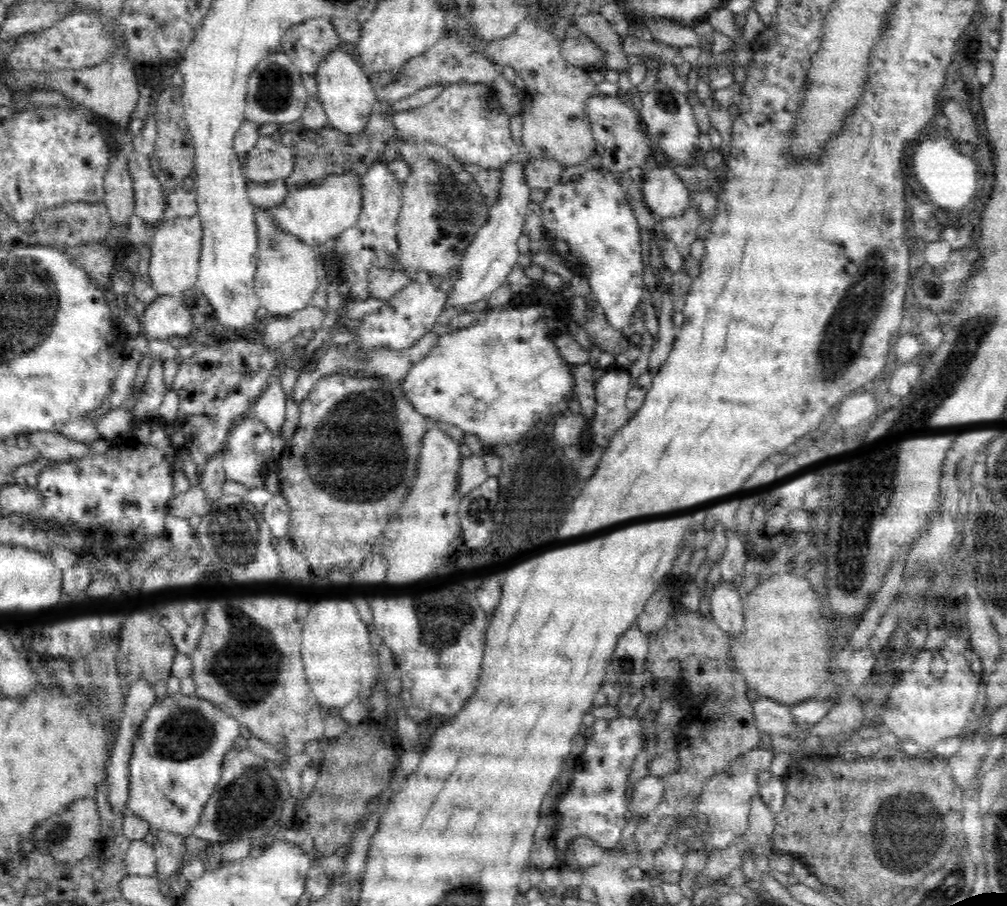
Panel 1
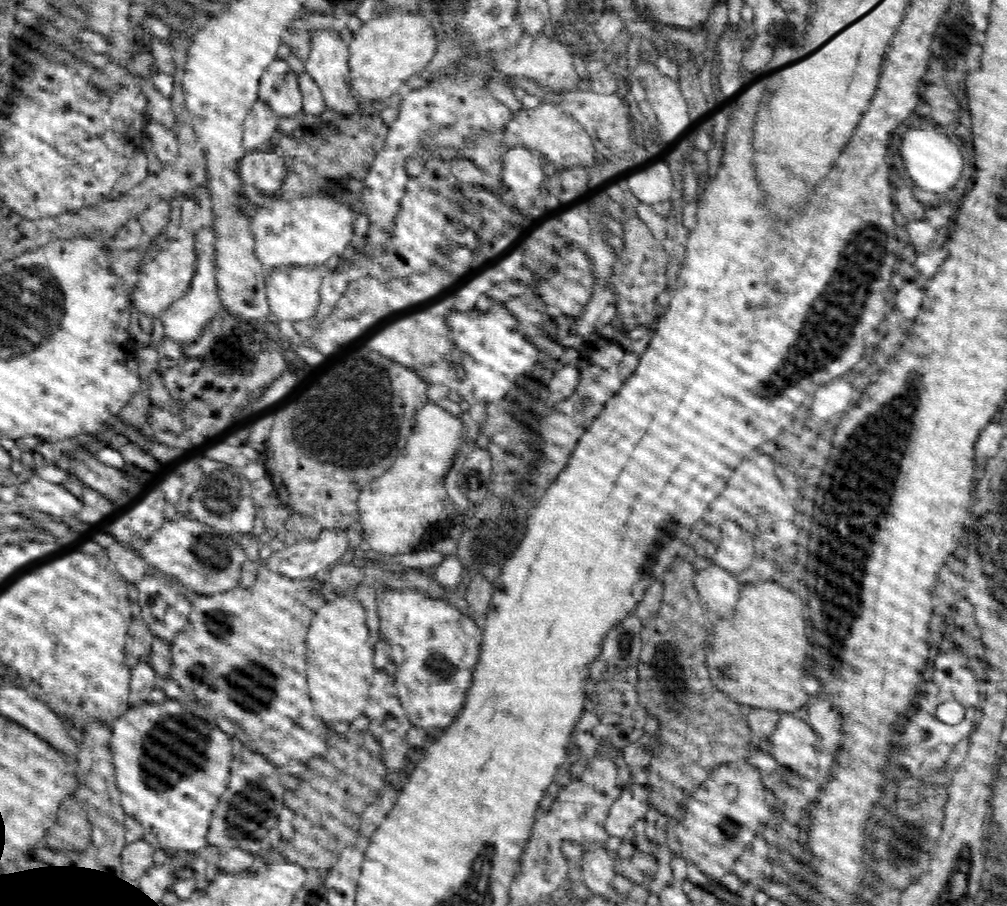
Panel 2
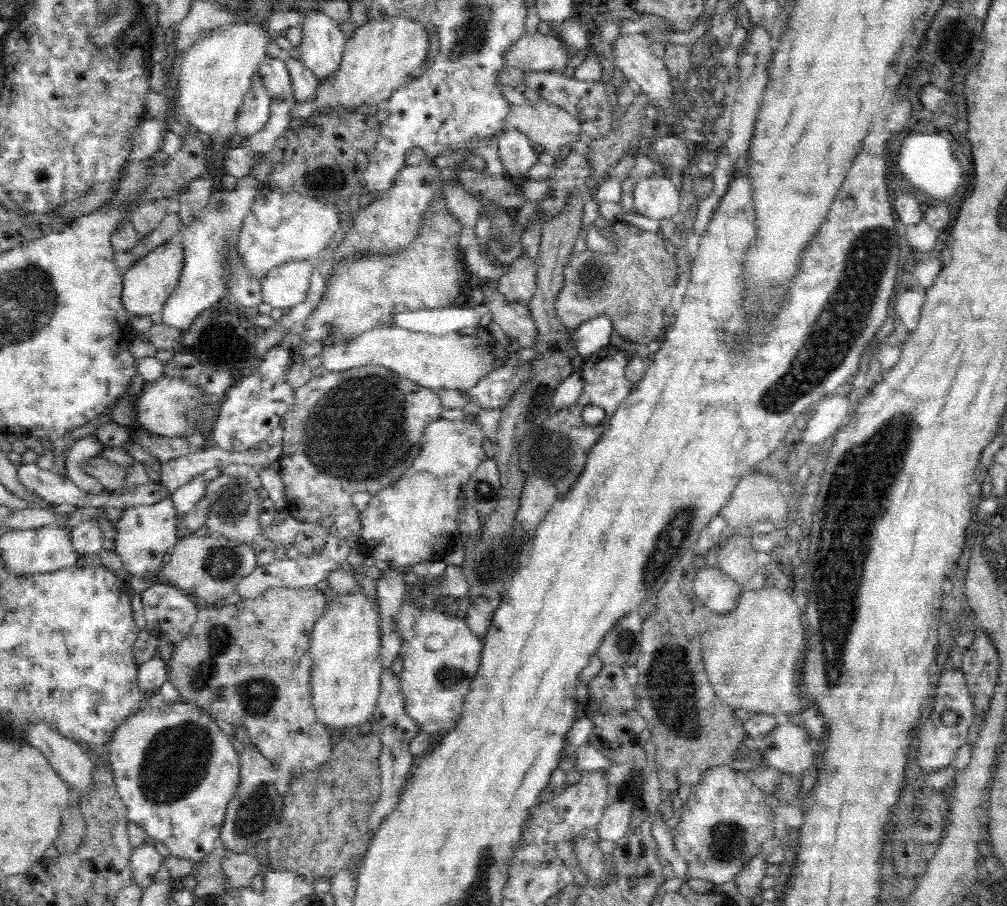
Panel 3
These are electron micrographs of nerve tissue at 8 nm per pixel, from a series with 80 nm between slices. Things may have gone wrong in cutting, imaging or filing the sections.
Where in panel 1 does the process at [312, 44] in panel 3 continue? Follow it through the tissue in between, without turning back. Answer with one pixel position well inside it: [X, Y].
[344, 89]

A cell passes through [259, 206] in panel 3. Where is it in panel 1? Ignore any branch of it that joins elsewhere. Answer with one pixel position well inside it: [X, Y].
[316, 215]

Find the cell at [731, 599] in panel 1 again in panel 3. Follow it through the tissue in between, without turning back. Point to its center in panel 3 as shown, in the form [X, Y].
[718, 593]

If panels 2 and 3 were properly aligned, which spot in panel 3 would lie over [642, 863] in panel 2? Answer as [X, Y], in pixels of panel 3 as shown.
[643, 864]

